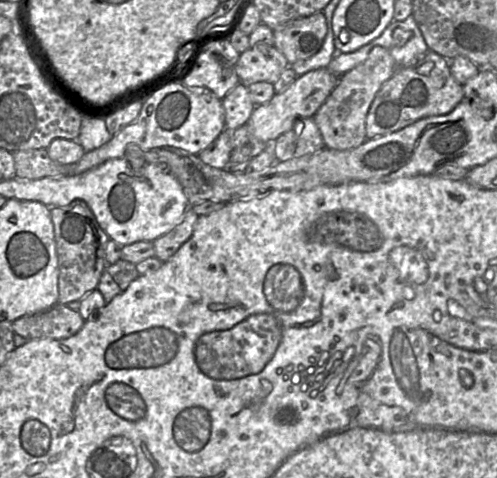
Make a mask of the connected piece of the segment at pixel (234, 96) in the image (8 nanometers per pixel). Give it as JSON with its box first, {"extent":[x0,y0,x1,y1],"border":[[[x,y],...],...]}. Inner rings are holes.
{"extent":[222,82,256,131],"border":[[[241,82],[222,99],[222,105],[225,111],[225,126],[230,131],[245,125],[256,107],[248,86]]]}

